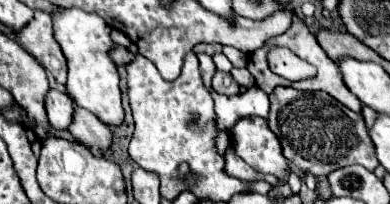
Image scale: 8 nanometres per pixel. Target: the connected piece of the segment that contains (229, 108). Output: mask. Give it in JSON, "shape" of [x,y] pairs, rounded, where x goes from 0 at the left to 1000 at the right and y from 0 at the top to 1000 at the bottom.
{"shape":[[[659,422],[638,431],[628,461],[608,461],[608,471],[567,471],[546,441],[541,441],[541,461],[551,490],[562,627],[577,657],[587,657],[597,637],[597,608],[613,578],[638,578],[638,569],[685,578],[685,559],[690,559],[690,471],[674,441],[664,441]]]}

